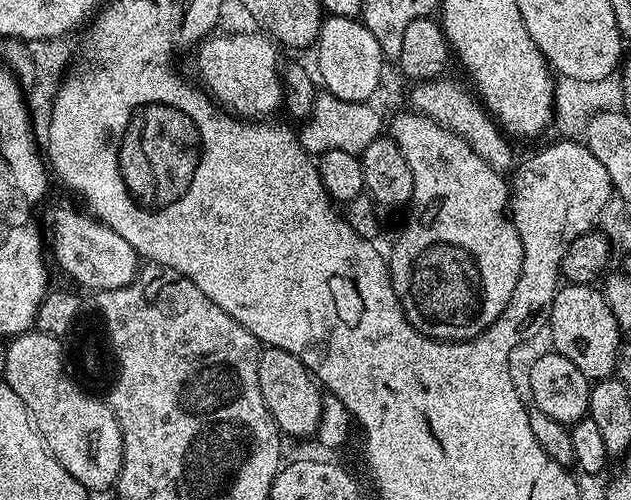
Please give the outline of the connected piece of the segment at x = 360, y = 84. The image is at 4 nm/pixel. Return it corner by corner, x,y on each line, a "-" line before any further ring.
328,16
319,28
319,77
322,88
347,101
368,102
373,91
380,85
385,68
381,43
373,39
373,31
363,25
362,20
353,17

